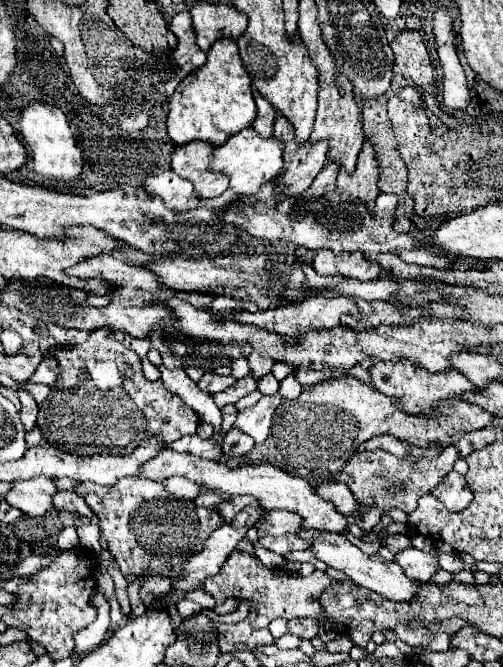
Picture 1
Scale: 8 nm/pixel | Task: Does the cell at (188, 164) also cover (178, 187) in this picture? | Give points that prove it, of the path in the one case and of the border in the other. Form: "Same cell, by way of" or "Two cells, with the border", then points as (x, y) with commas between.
Two cells, with the border (171, 169), (178, 176), (192, 182), (195, 193), (205, 199), (217, 198), (228, 190), (229, 187)

